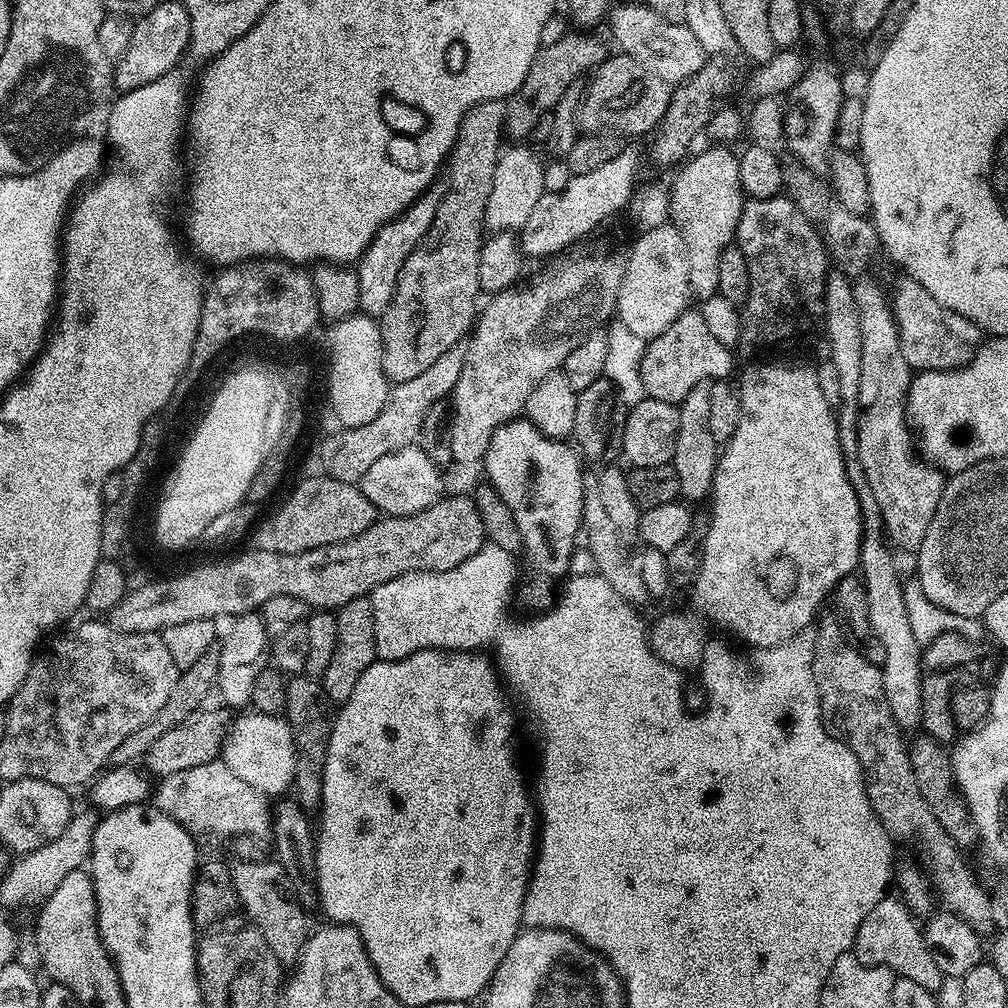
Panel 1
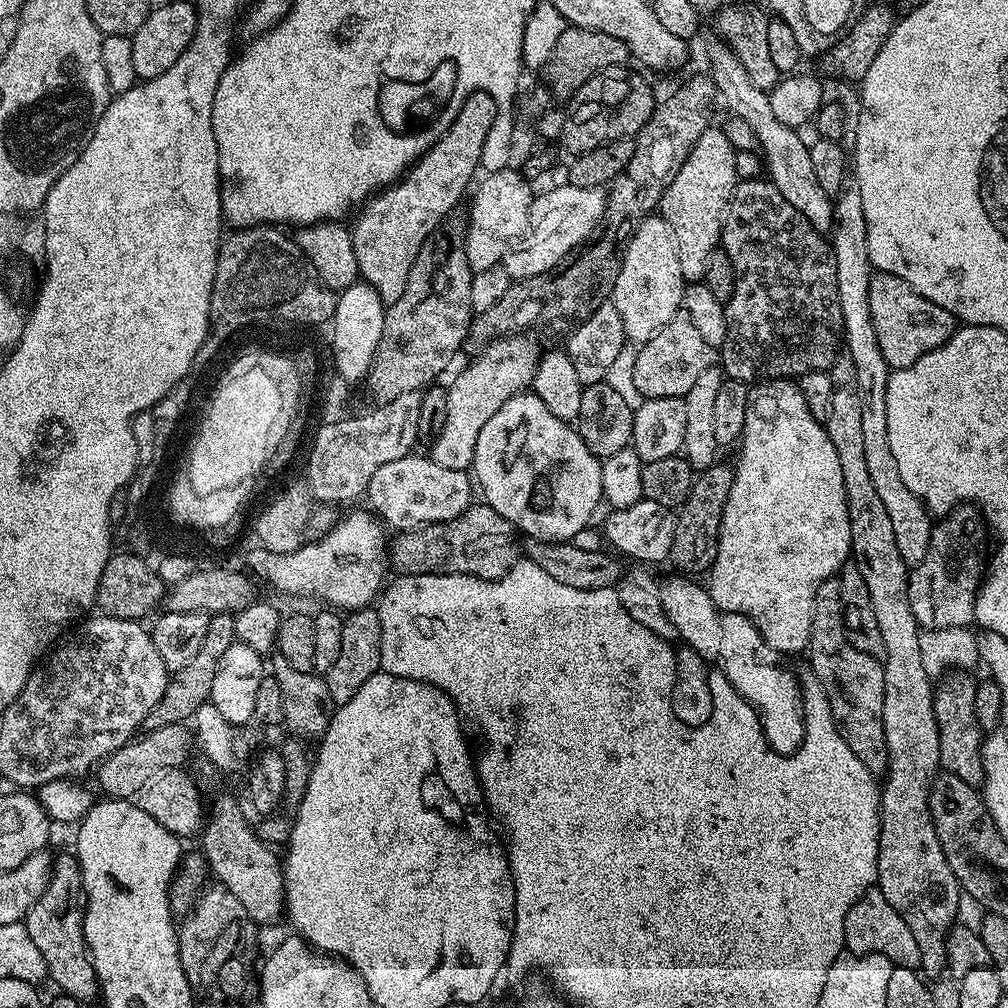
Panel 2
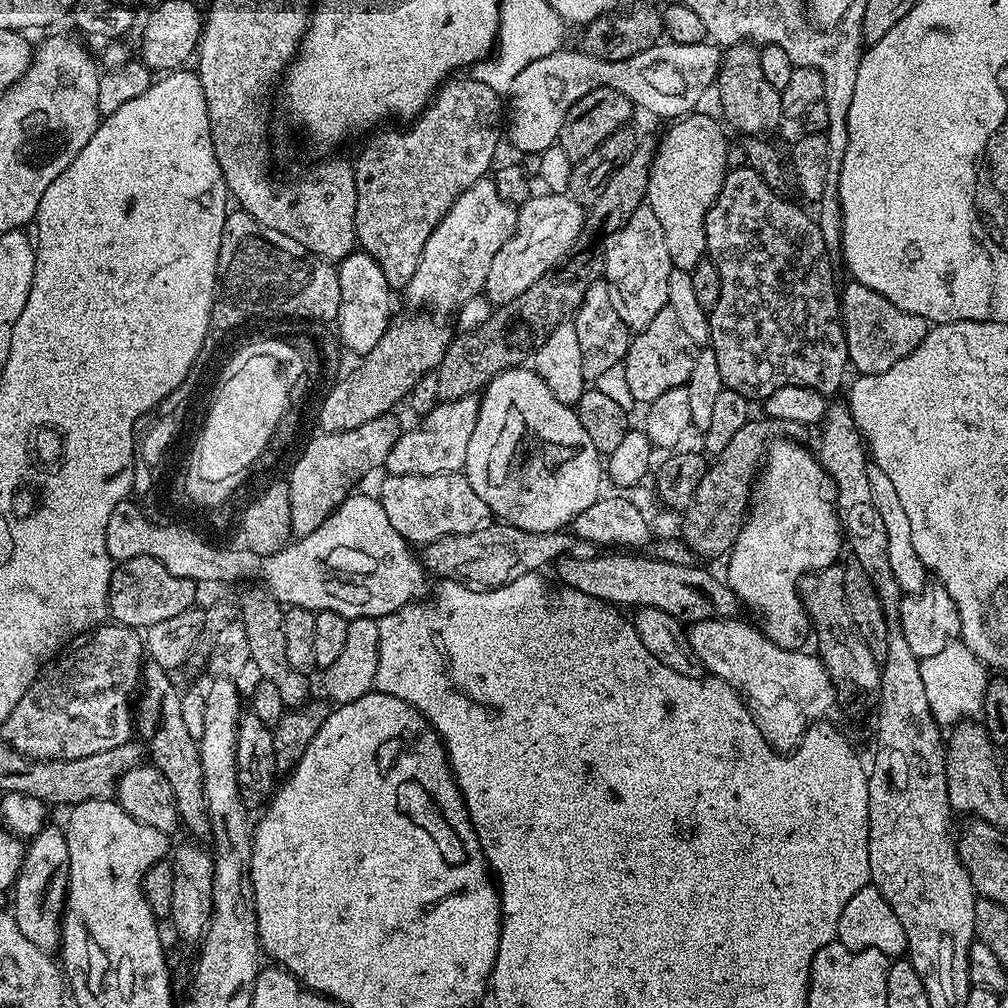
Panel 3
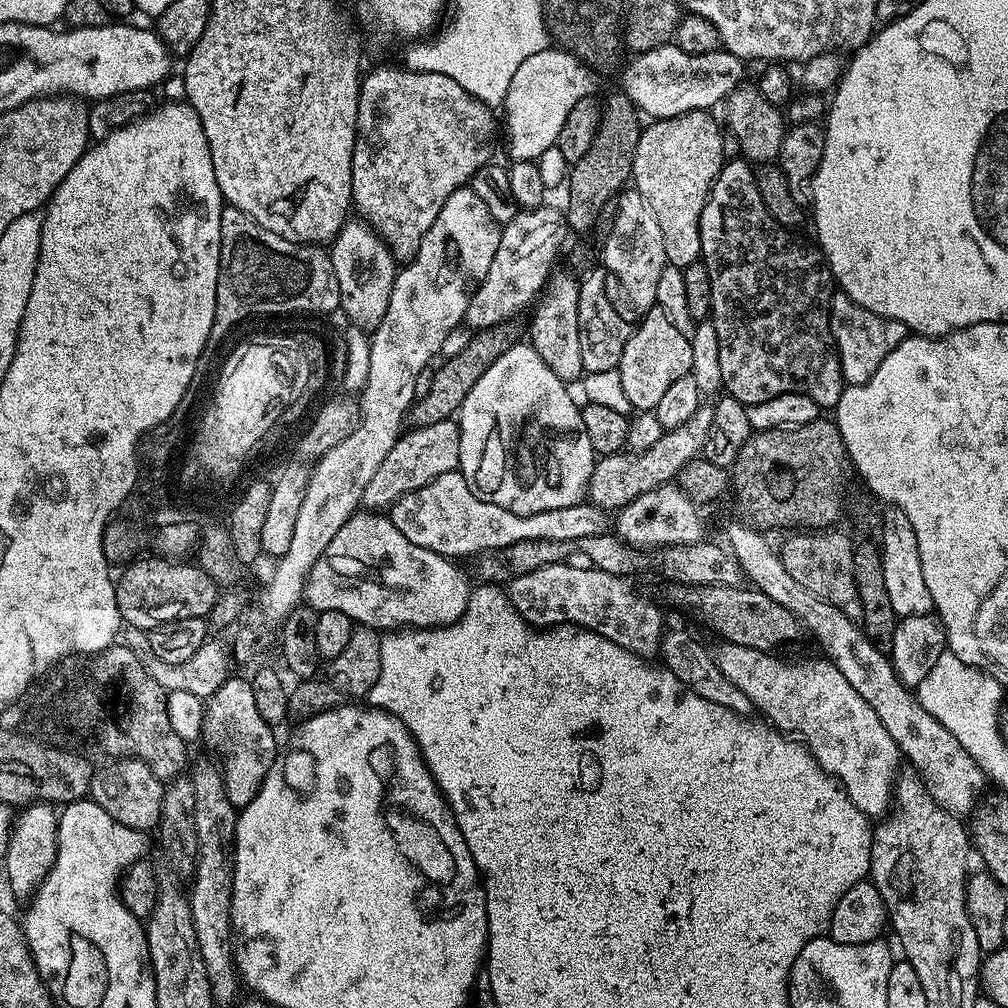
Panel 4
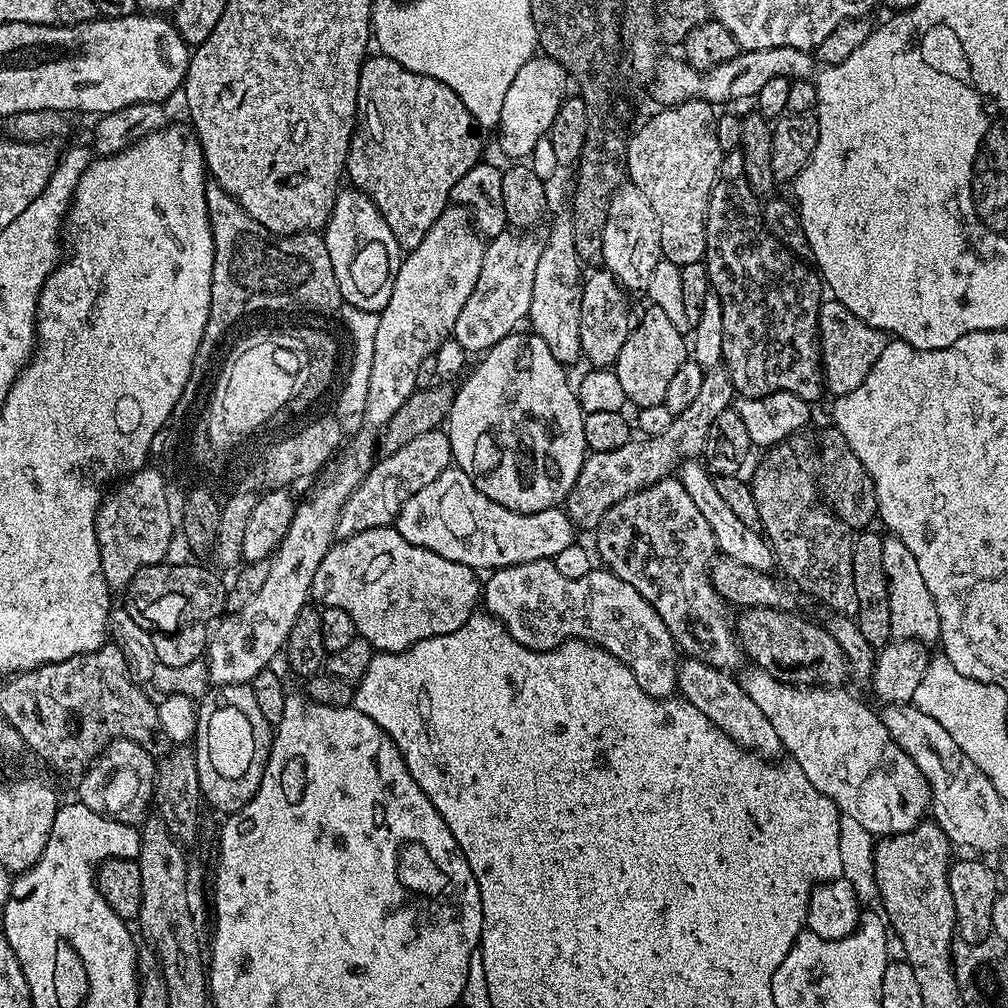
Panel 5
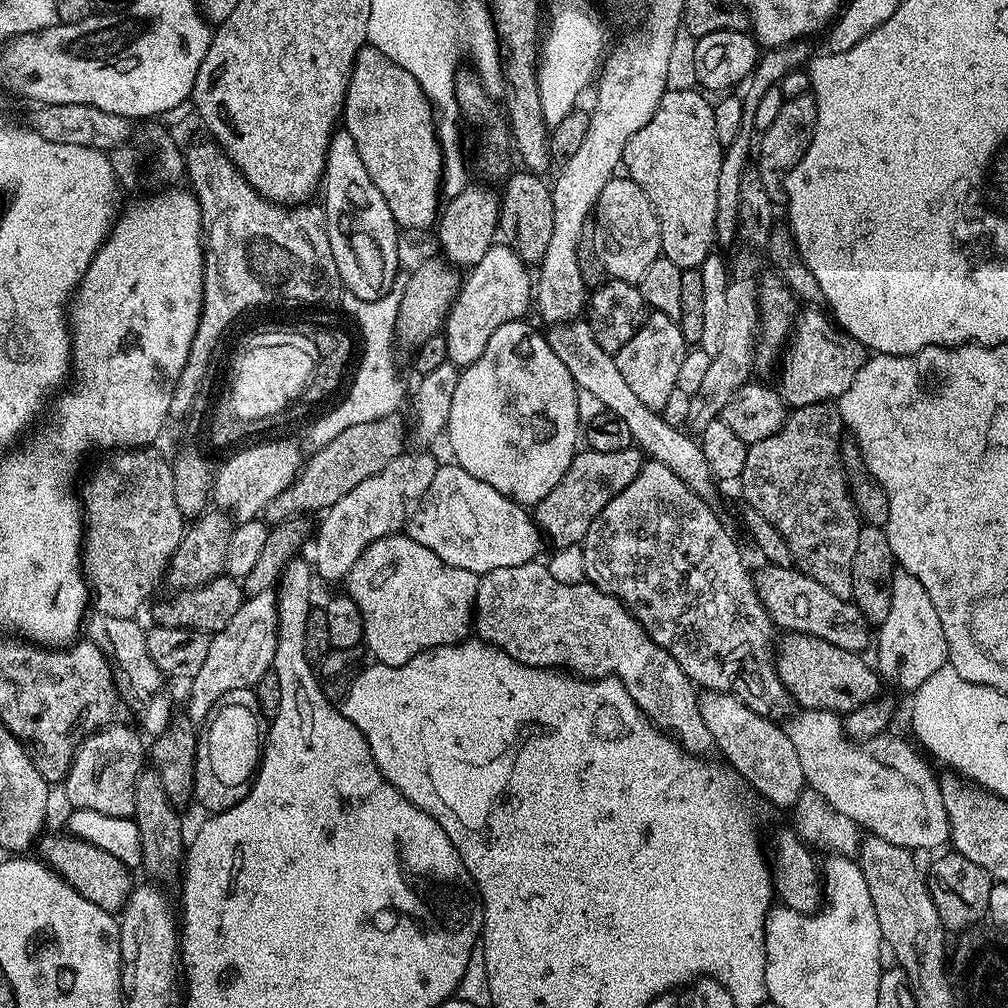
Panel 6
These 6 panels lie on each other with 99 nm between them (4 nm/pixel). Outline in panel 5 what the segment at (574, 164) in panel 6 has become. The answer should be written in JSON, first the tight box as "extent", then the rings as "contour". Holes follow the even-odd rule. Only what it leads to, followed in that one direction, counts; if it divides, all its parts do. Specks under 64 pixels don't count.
{"extent":[526,214,582,366],"contour":[[[564,214],[552,224],[548,232],[548,240],[543,241],[538,258],[538,266],[534,270],[534,294],[530,294],[530,310],[526,317],[531,331],[535,332],[546,346],[550,346],[550,354],[558,358],[558,362],[571,366],[581,359],[580,319],[582,318],[582,265],[580,256],[574,246],[574,230],[571,215]]]}

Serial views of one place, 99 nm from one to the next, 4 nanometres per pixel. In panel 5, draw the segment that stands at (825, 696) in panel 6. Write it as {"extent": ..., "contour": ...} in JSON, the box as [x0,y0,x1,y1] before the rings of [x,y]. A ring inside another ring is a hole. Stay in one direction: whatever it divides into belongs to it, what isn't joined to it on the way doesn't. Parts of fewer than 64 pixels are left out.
{"extent":[735,608,849,686],"contour":[[[745,608],[735,617],[736,638],[743,655],[753,665],[787,684],[797,686],[840,686],[849,679],[848,660],[842,646],[823,623],[815,624],[784,608]]]}

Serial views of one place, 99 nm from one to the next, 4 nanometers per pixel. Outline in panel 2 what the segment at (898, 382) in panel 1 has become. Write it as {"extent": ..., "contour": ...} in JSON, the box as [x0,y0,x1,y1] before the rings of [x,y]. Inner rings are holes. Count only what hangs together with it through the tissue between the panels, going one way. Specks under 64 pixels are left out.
{"extent":[830,187,934,566],"contour":[[[845,187],[835,197],[830,243],[838,266],[838,302],[842,306],[844,319],[842,340],[846,345],[847,356],[858,370],[858,391],[862,393],[862,438],[866,441],[866,466],[870,469],[874,490],[878,490],[878,498],[882,498],[886,514],[890,514],[894,538],[898,542],[898,554],[902,554],[909,566],[915,566],[922,562],[922,558],[926,558],[934,524],[928,521],[930,513],[926,505],[913,492],[906,490],[902,478],[898,478],[894,454],[890,454],[886,438],[886,386],[890,369],[886,358],[882,358],[882,350],[874,334],[874,322],[870,318],[868,295],[874,269],[866,246],[866,218],[862,210],[862,198],[855,187]]]}

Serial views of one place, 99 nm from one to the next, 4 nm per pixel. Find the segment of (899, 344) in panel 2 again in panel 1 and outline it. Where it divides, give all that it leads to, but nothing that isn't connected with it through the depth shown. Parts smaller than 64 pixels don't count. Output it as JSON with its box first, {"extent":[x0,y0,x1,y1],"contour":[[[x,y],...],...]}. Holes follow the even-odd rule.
{"extent":[890,275,982,372],"contour":[[[901,275],[899,279],[892,292],[890,288],[890,307],[896,320],[902,358],[906,358],[908,367],[937,372],[967,364],[982,343],[982,329],[973,320],[962,318],[962,314],[942,306],[942,302],[938,302],[938,298],[931,296],[914,278]]]}

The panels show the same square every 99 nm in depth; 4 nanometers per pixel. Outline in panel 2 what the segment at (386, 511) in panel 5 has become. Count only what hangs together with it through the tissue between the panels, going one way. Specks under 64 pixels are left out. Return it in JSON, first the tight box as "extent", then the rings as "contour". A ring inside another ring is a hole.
{"extent":[430,334,542,470],"contour":[[[513,334],[511,336],[498,336],[489,340],[483,348],[475,353],[476,357],[453,378],[452,384],[447,385],[446,420],[442,430],[431,441],[430,455],[438,466],[446,466],[446,470],[471,469],[474,458],[474,446],[478,442],[478,434],[482,434],[482,426],[502,410],[502,406],[511,396],[518,395],[531,385],[532,375],[536,373],[536,363],[540,361],[542,348],[539,348],[528,334]]]}

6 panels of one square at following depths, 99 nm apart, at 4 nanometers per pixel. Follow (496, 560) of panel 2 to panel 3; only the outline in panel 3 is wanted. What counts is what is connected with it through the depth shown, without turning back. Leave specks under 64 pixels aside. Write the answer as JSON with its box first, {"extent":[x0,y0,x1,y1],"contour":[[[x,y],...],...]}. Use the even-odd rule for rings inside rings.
{"extent":[422,522,569,592],"contour":[[[492,522],[487,526],[475,528],[466,534],[450,534],[446,538],[438,538],[434,542],[423,545],[422,567],[425,573],[436,575],[440,580],[453,580],[462,586],[472,588],[476,592],[488,592],[491,588],[501,588],[503,584],[514,582],[531,572],[539,573],[540,568],[555,565],[561,556],[569,551],[567,531],[558,532],[527,532],[515,528],[512,524]]]}

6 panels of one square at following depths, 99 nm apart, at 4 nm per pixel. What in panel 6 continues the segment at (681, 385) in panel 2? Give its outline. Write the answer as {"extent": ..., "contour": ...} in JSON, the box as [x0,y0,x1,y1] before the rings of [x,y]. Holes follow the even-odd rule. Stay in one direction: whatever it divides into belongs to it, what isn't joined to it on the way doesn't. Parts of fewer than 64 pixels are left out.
{"extent":[614,311,690,410],"contour":[[[649,311],[640,328],[614,355],[622,378],[634,390],[634,395],[642,401],[642,406],[662,410],[678,382],[678,370],[682,367],[682,358],[690,351],[690,346],[682,338],[679,323],[661,312]]]}

